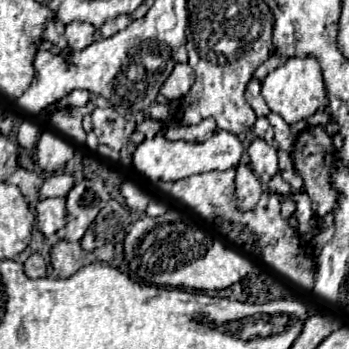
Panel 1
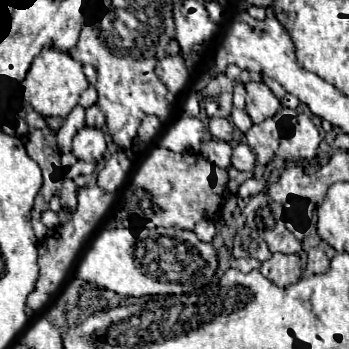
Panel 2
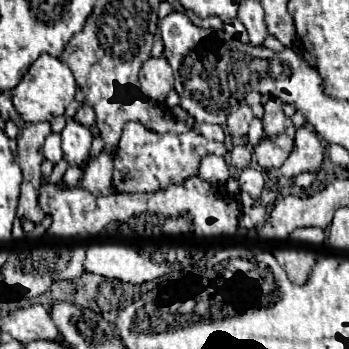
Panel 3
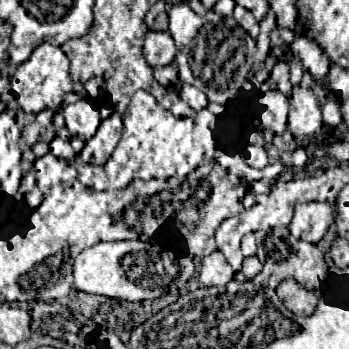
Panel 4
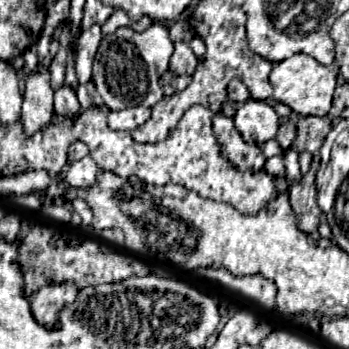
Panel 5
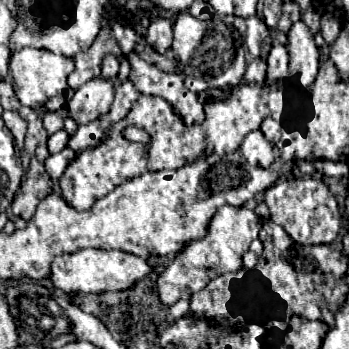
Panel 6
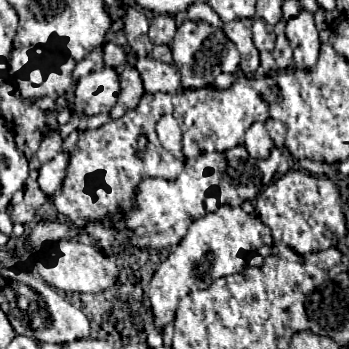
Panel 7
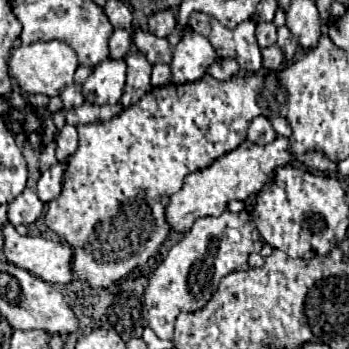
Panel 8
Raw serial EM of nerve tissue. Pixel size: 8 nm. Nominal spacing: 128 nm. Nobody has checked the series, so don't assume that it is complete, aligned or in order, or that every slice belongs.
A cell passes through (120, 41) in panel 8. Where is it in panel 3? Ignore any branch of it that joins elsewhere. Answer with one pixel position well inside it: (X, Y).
(86, 116)

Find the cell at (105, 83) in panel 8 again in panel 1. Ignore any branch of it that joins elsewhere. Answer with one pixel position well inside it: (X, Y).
(262, 156)

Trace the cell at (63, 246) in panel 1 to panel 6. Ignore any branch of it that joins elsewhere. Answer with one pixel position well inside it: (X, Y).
(304, 338)

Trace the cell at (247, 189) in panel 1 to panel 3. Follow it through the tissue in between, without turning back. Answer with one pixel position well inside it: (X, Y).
(99, 178)

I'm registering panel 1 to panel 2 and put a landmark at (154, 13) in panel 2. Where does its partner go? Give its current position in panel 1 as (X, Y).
(197, 15)

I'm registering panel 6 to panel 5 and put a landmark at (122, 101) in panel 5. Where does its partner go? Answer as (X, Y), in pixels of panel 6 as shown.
(218, 85)

